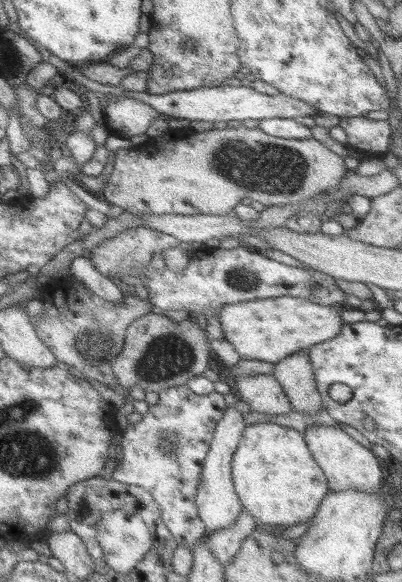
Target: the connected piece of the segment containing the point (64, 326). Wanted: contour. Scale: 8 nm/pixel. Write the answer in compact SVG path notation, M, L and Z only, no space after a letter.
M62 278L61 280L52 279L47 284L47 287L43 289L41 302L43 303L43 311L32 318L33 328L39 340L51 351L56 362L62 366L66 364L66 366L75 368L85 376L85 380L95 380L107 388L116 389L117 381L113 379L114 374L111 374L111 361L119 354L123 346L127 325L150 312L151 304L142 293L138 296L124 293L124 300L120 304L109 304L88 290L83 290L81 285L72 284L69 278Z

